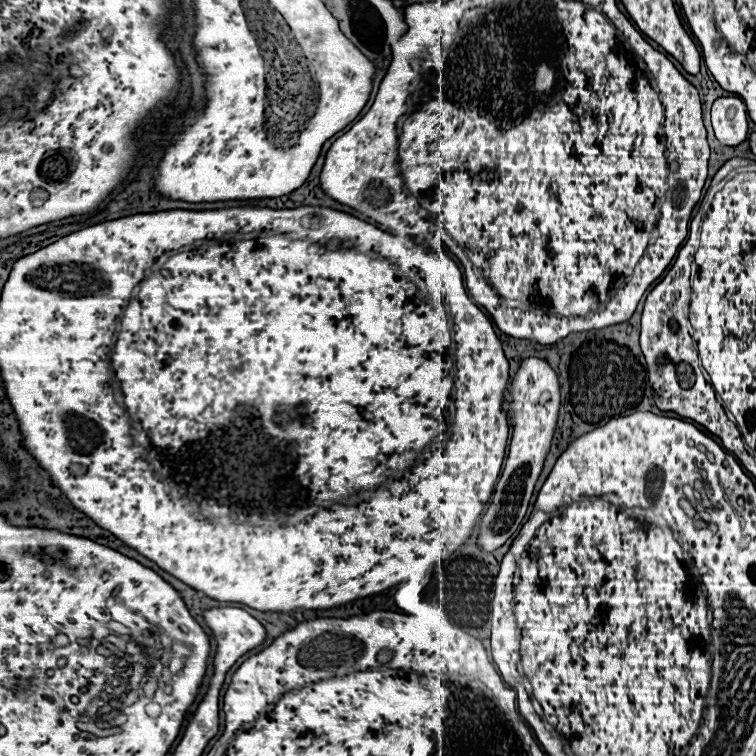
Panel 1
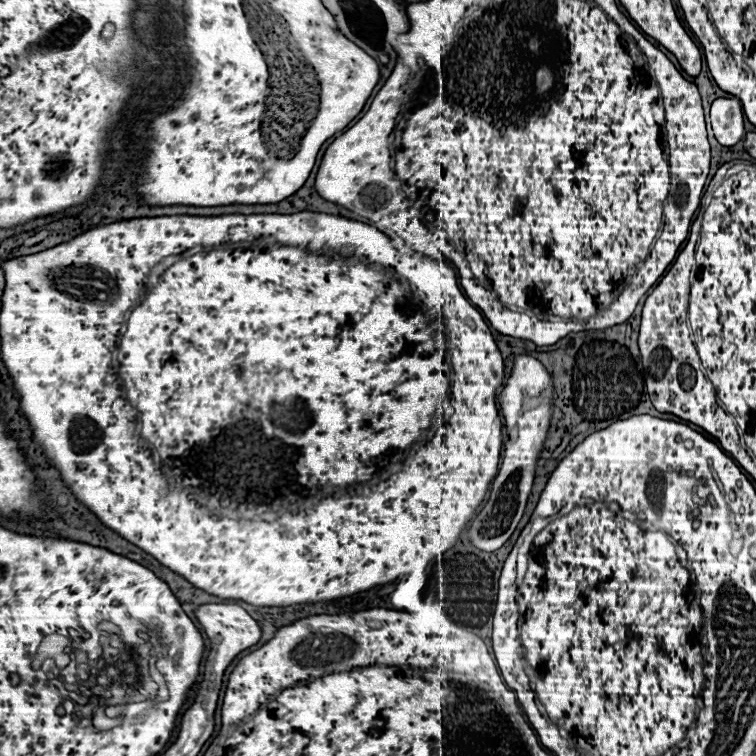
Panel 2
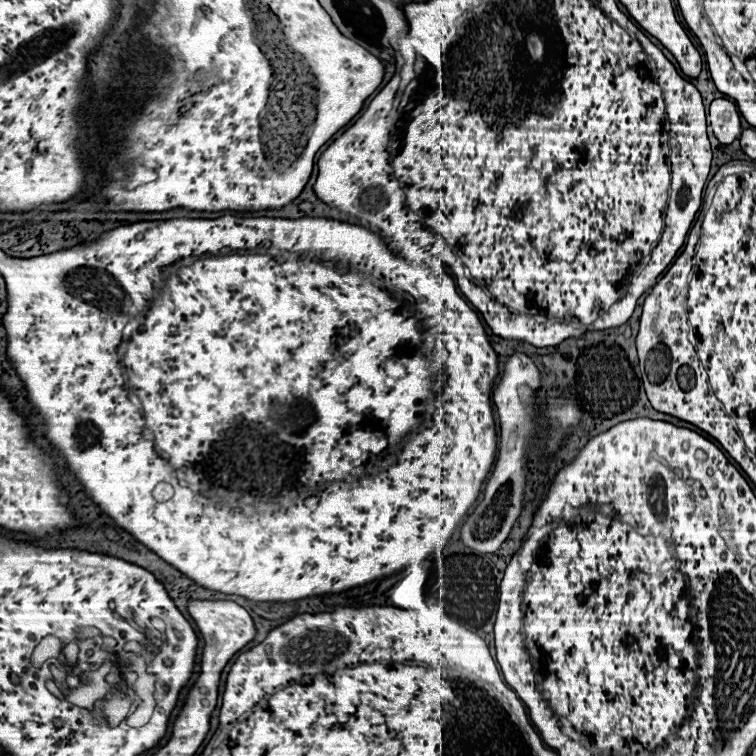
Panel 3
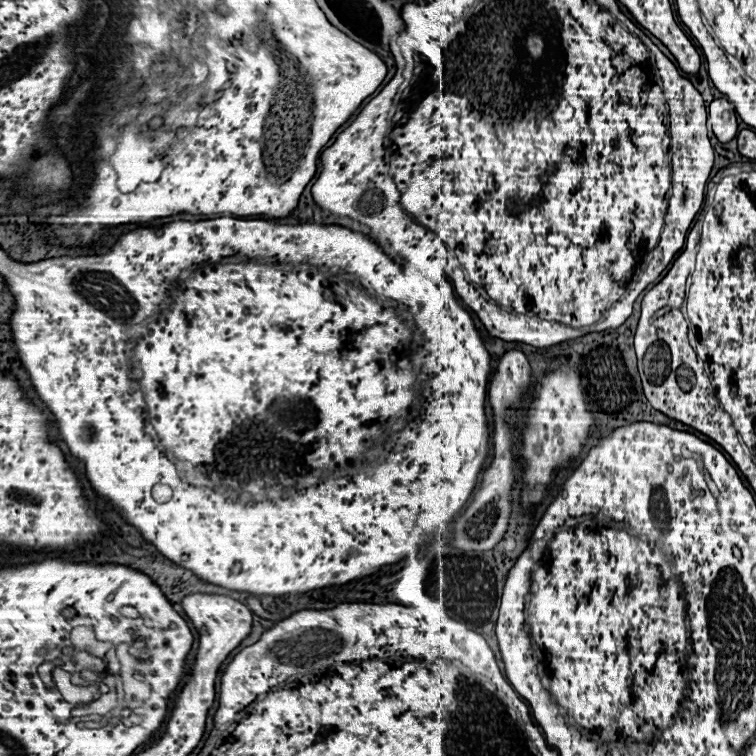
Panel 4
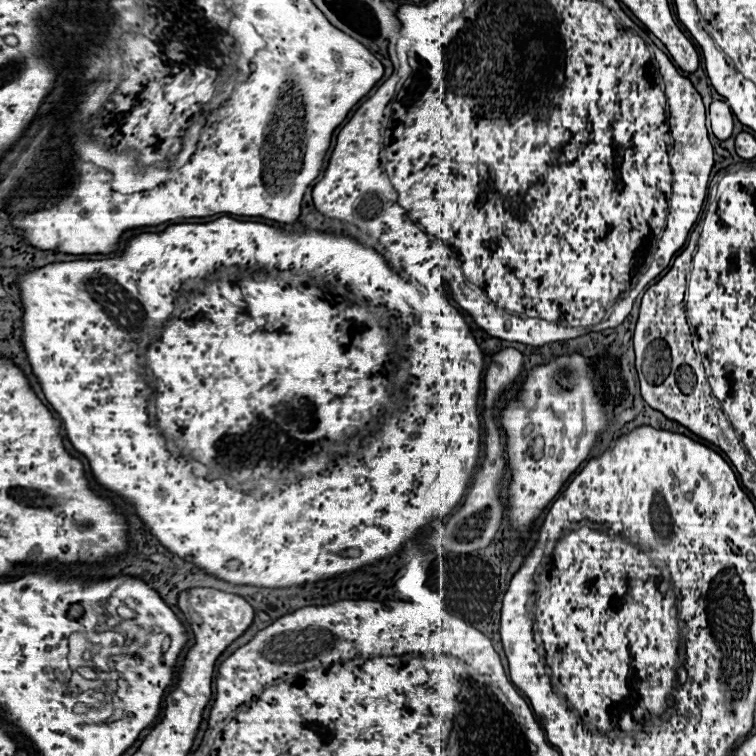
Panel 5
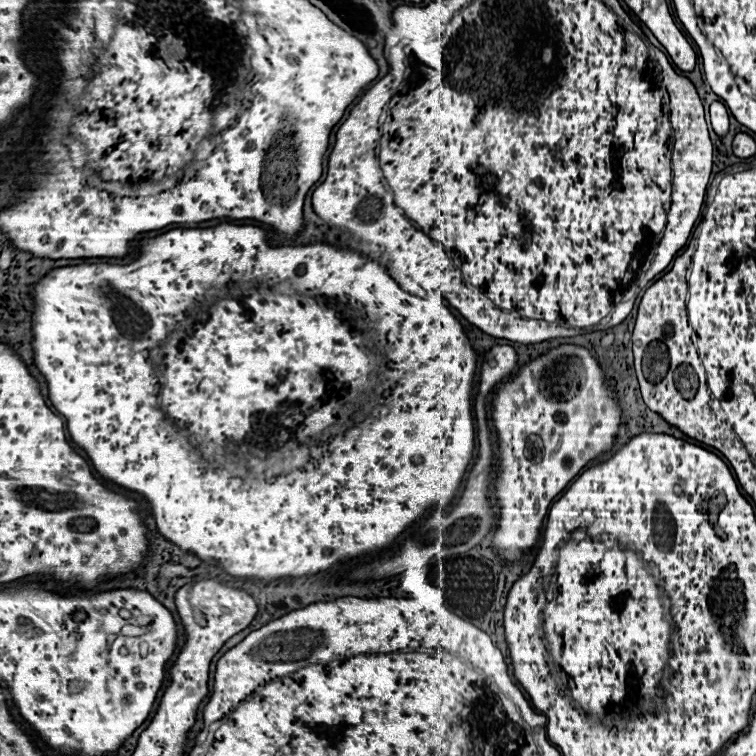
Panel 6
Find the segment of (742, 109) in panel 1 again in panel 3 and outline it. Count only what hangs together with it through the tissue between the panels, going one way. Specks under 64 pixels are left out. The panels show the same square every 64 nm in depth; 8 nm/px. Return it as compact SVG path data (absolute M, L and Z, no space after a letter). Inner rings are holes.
M726 98L714 100L710 104L708 120L710 120L710 126L714 130L714 136L722 144L732 144L742 134L740 112L738 112L738 106L732 100L726 100Z

